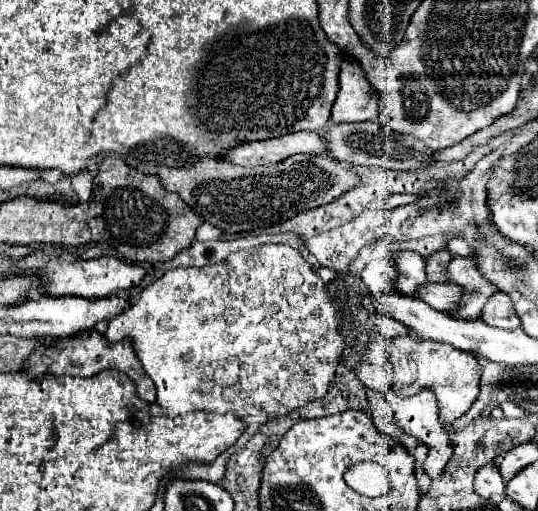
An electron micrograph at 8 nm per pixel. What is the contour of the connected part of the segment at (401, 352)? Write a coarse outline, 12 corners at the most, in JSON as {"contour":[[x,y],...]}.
{"contour":[[389,340],[397,396],[429,388],[445,428],[479,394],[475,352]]}

